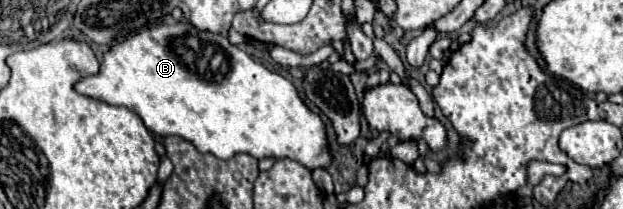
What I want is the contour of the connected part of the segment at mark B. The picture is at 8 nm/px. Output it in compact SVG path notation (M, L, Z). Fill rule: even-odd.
M188 21L146 27L122 41L116 41L104 55L100 73L76 83L76 91L108 105L126 107L144 121L148 131L164 137L182 137L200 153L212 153L218 159L232 159L238 153L246 153L256 159L294 159L310 171L328 169L332 163L324 121L308 109L300 99L298 89L288 79L256 63L226 37L198 31Z

